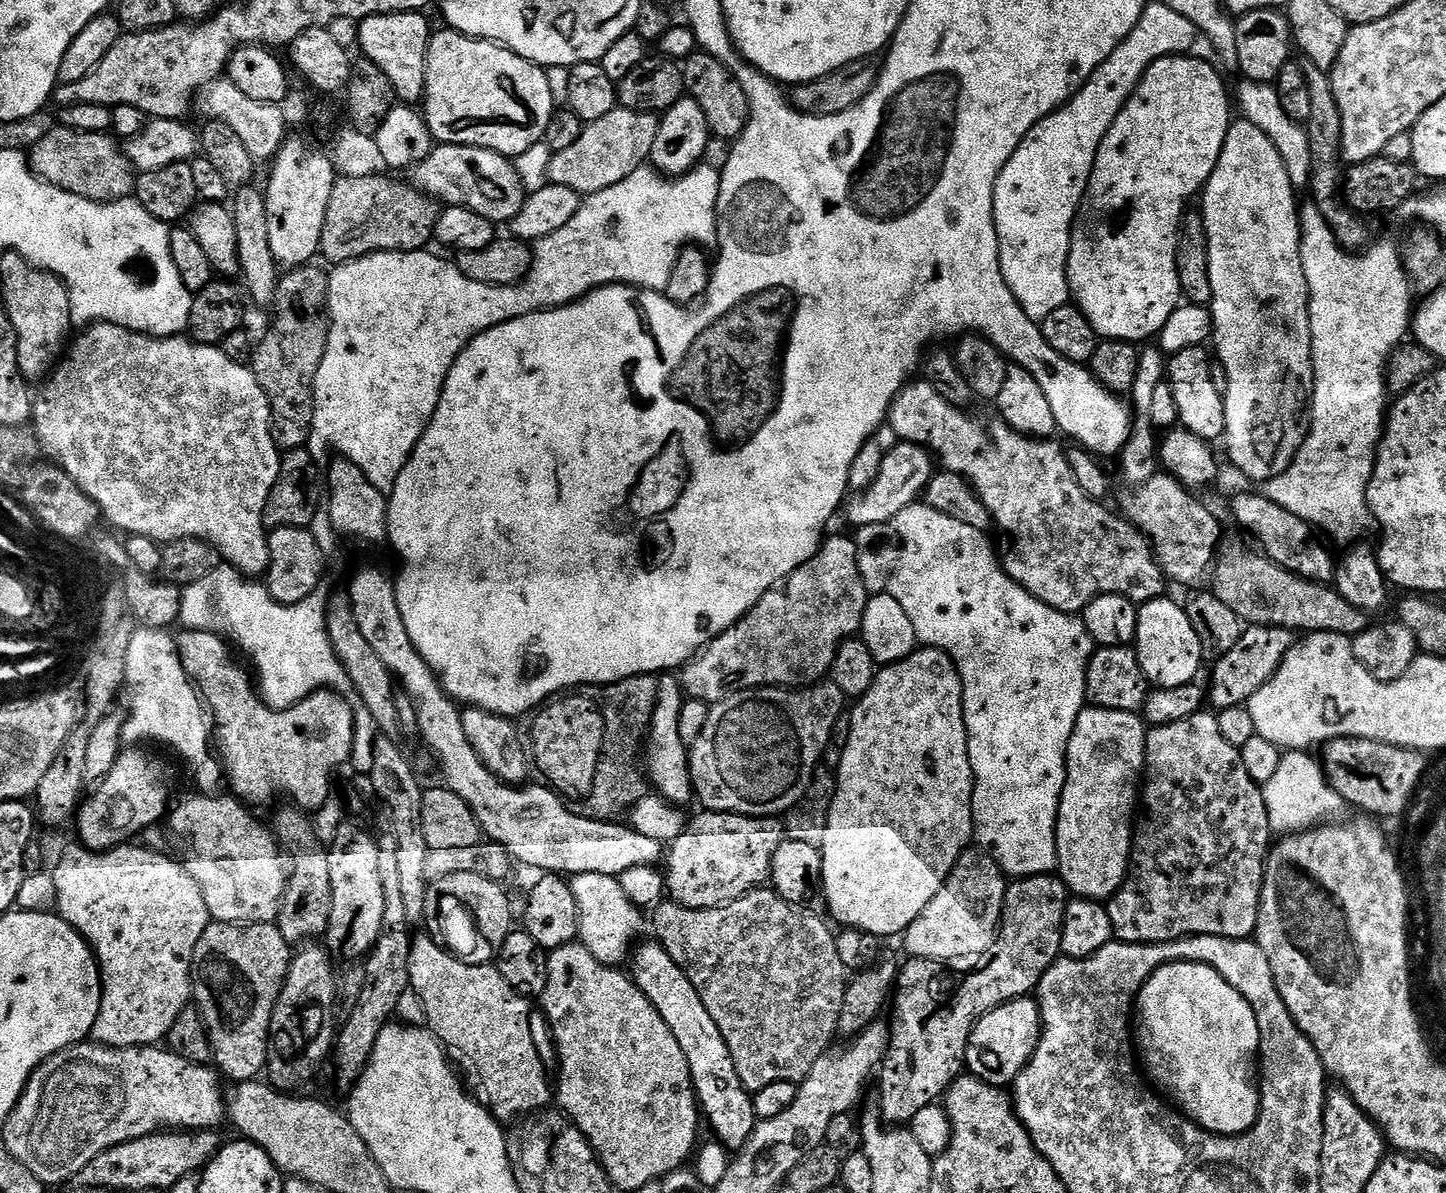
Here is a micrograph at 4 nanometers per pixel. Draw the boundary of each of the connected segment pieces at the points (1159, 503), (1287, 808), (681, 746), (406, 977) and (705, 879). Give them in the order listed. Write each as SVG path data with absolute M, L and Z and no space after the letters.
M1157 474L1154 478L1150 478L1146 486L1140 486L1135 489L1136 496L1128 496L1124 500L1124 509L1122 509L1123 515L1133 524L1134 527L1140 529L1148 538L1148 543L1152 545L1152 550L1156 560L1160 563L1160 569L1164 571L1165 577L1169 581L1172 580L1176 584L1196 584L1192 586L1200 586L1204 580L1204 575L1211 573L1214 568L1214 561L1218 555L1218 549L1222 543L1222 535L1220 536L1220 524L1216 521L1216 516L1203 504L1200 500L1195 500L1193 493L1189 489L1185 488L1175 476L1171 474Z
M1308 750L1285 751L1280 757L1274 778L1262 786L1266 814L1270 818L1273 833L1291 834L1319 828L1335 821L1339 817L1336 815L1345 810L1345 800L1338 794L1338 790L1334 790L1334 786L1330 786L1323 763L1312 755Z
M664 674L659 677L658 687L656 689L656 708L652 711L652 723L650 731L646 736L646 756L648 752L648 772L646 768L646 776L657 793L669 804L677 806L685 806L684 804L693 803L694 793L692 791L692 775L688 769L688 753L689 745L682 742L682 738L678 735L678 714L682 714L682 706L686 697L680 687L679 679L672 674Z
M384 830L384 833L379 833L376 845L378 846L378 874L382 877L382 898L386 900L386 906L382 913L382 934L378 934L378 942L374 942L372 951L368 953L366 959L363 961L362 967L364 973L366 974L366 982L362 982L362 994L358 997L358 1006L354 1006L354 1010L350 1010L350 1014L346 1019L339 1025L338 1035L334 1040L334 1060L336 1056L336 1084L340 1088L345 1088L345 1090L351 1090L356 1087L356 1083L360 1081L360 1075L366 1070L366 1066L370 1062L372 1057L372 1051L376 1049L376 1043L378 1042L378 1034L382 1034L382 1030L388 1024L393 1023L394 1017L396 1016L396 1011L398 1010L398 1002L402 998L402 994L409 991L410 988L410 950L412 949L412 941L414 939L414 926L409 923L406 918L406 906L404 905L404 899L402 895L402 889L400 888L399 871L398 871L398 846L394 842L394 834L391 830Z
M701 811L701 816L696 816L687 821L686 827L680 833L677 840L671 841L666 852L666 892L671 903L681 904L687 908L720 908L723 904L729 904L735 900L740 900L747 892L755 892L757 888L767 885L772 874L772 863L774 862L774 850L785 840L783 823L775 816L739 816L733 812L709 812Z

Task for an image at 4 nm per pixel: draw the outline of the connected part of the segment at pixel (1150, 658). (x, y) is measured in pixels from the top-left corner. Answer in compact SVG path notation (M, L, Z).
M1168 599L1149 600L1147 604L1139 605L1134 651L1149 685L1156 688L1173 688L1193 683L1200 672L1200 663L1206 660L1198 642L1198 634L1194 626L1190 626L1190 618L1184 612L1184 604L1175 604Z

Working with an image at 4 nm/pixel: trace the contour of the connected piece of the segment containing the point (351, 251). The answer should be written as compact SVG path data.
M361 174L358 178L341 176L337 179L326 206L326 222L322 226L319 255L325 256L329 265L335 266L348 260L357 260L359 256L369 256L371 252L419 252L427 249L435 237L436 222L441 211L441 205L433 197L427 196L411 182L403 184L388 176L368 174Z

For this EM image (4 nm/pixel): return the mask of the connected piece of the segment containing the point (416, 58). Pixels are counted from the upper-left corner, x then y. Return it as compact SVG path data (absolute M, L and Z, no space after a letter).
M423 11L419 12L391 12L390 14L382 14L381 16L368 16L360 25L360 39L358 48L363 59L374 62L374 66L378 66L378 70L382 70L382 74L386 74L386 78L390 78L390 86L394 90L397 101L403 102L408 106L416 106L424 99L424 82L426 80L426 58L428 57L428 38L430 35L430 27L428 28L428 20L424 17Z

